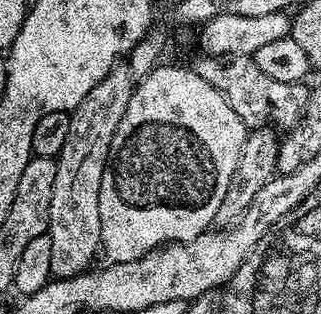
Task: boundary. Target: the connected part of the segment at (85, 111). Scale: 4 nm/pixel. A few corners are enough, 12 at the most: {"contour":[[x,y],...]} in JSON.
{"contour":[[118,65],[69,116],[51,193],[51,273],[101,251],[99,189],[135,78]]}

